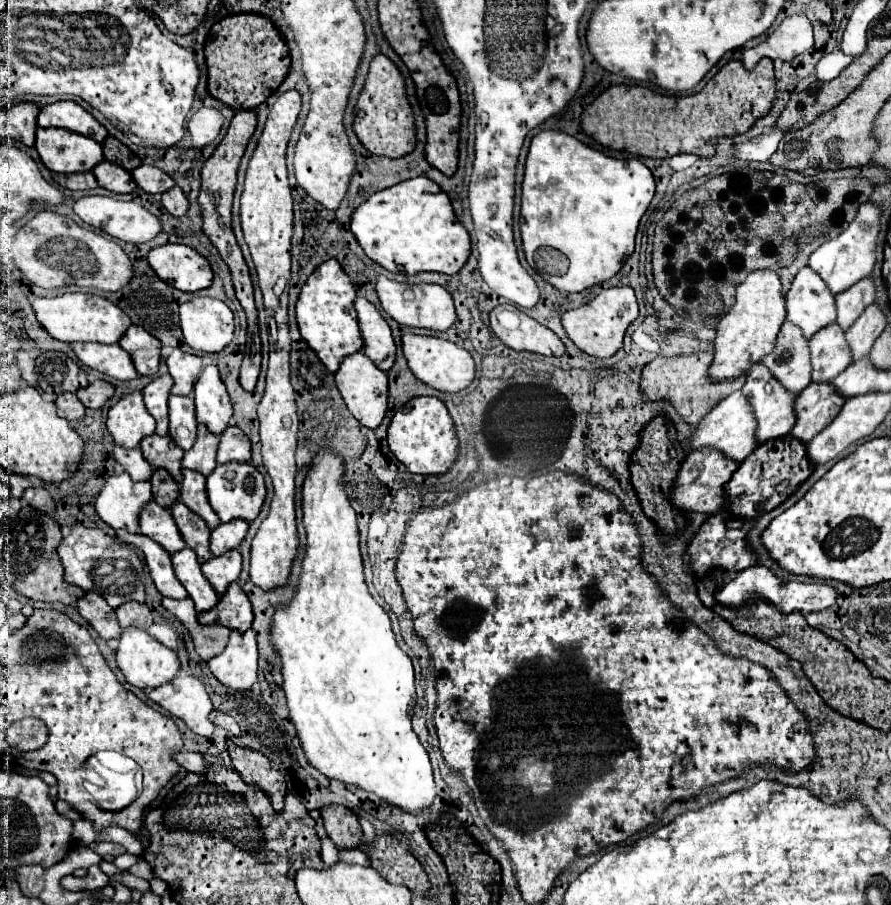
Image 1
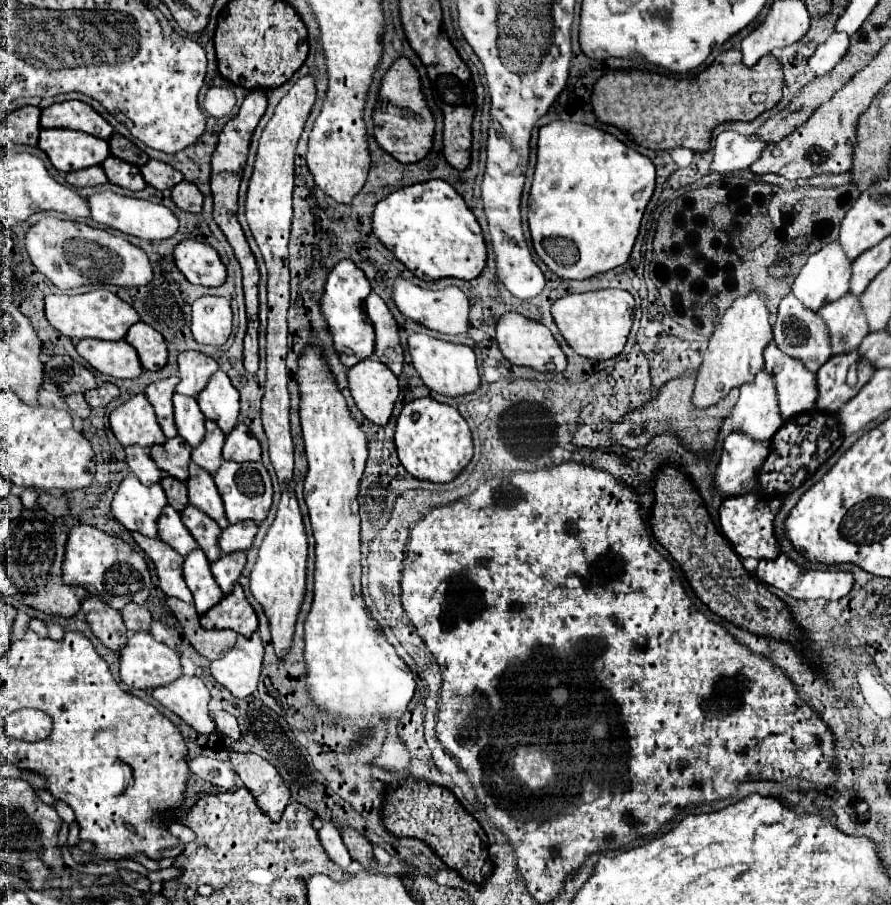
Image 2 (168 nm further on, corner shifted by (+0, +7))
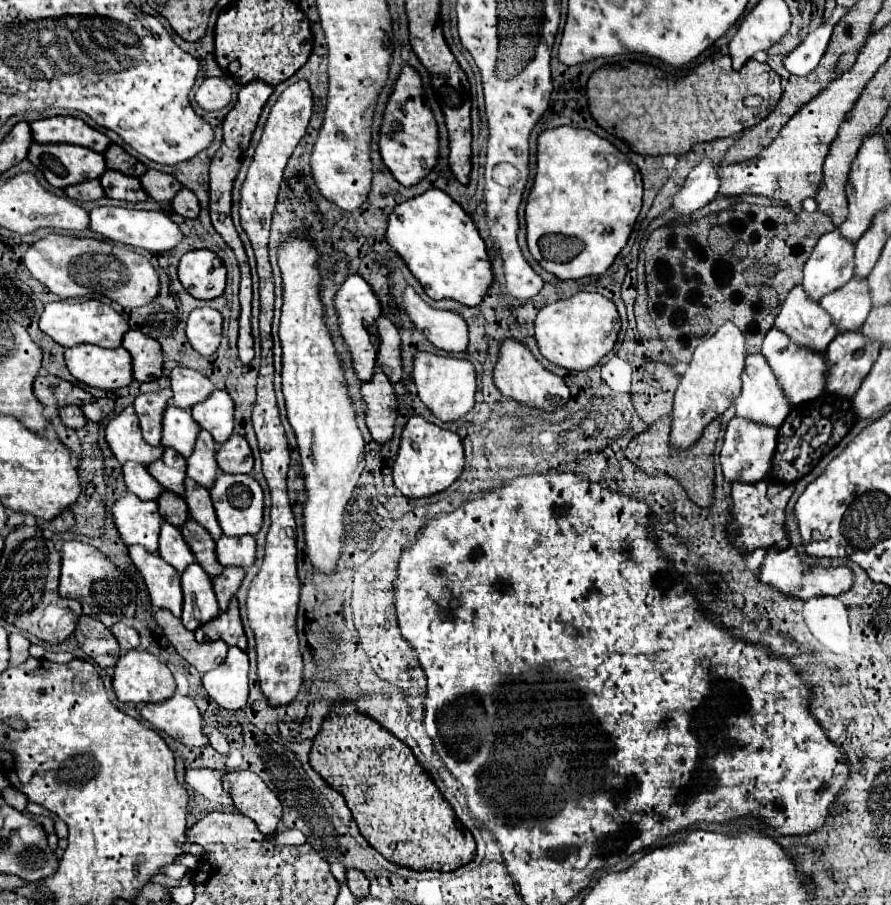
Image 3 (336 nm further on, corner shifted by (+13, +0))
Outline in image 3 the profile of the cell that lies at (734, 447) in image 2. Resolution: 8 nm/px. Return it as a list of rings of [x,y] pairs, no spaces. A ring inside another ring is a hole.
[[[732,418],[724,432],[724,444],[720,450],[720,466],[726,482],[744,482],[756,484],[770,470],[770,458],[776,450],[778,430],[772,426],[756,426],[754,422],[744,422],[740,418]]]

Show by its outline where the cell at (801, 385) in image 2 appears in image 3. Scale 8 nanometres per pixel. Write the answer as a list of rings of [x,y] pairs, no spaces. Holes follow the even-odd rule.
[[[770,330],[764,340],[762,340],[762,350],[760,354],[766,358],[768,366],[772,368],[786,400],[792,406],[810,402],[814,398],[818,398],[824,390],[824,378],[822,378],[822,354],[808,354],[808,350],[798,350],[798,346],[794,346],[790,342],[790,338],[786,338],[786,334],[778,334],[778,330]]]

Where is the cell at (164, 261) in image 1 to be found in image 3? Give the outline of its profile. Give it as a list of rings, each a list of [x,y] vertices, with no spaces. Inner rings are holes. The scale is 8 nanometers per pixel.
[[[192,250],[180,258],[178,278],[194,298],[210,300],[224,292],[226,268],[214,252]]]

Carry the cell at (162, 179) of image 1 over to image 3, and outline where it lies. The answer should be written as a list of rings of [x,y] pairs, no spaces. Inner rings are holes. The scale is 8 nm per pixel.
[[[148,170],[140,178],[140,184],[146,190],[146,194],[150,198],[154,198],[156,202],[170,202],[174,198],[174,194],[178,190],[182,190],[182,184],[174,176],[158,172],[158,170]]]

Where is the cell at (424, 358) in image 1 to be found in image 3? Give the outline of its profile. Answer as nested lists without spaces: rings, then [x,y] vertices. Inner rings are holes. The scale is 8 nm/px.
[[[414,352],[414,368],[412,378],[418,390],[420,400],[444,422],[458,420],[474,406],[474,392],[476,392],[476,372],[468,360],[454,358],[454,356],[438,356],[430,352]]]

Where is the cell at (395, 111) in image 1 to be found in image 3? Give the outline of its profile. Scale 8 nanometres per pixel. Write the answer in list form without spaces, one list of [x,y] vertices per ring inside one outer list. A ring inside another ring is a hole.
[[[404,66],[400,70],[396,84],[394,84],[394,90],[386,102],[378,146],[380,146],[380,156],[386,164],[386,168],[404,186],[418,184],[436,166],[436,160],[438,160],[438,126],[436,126],[432,112],[422,102],[420,76],[410,66]],[[394,120],[398,120],[402,124],[400,132],[396,132],[392,128]]]

